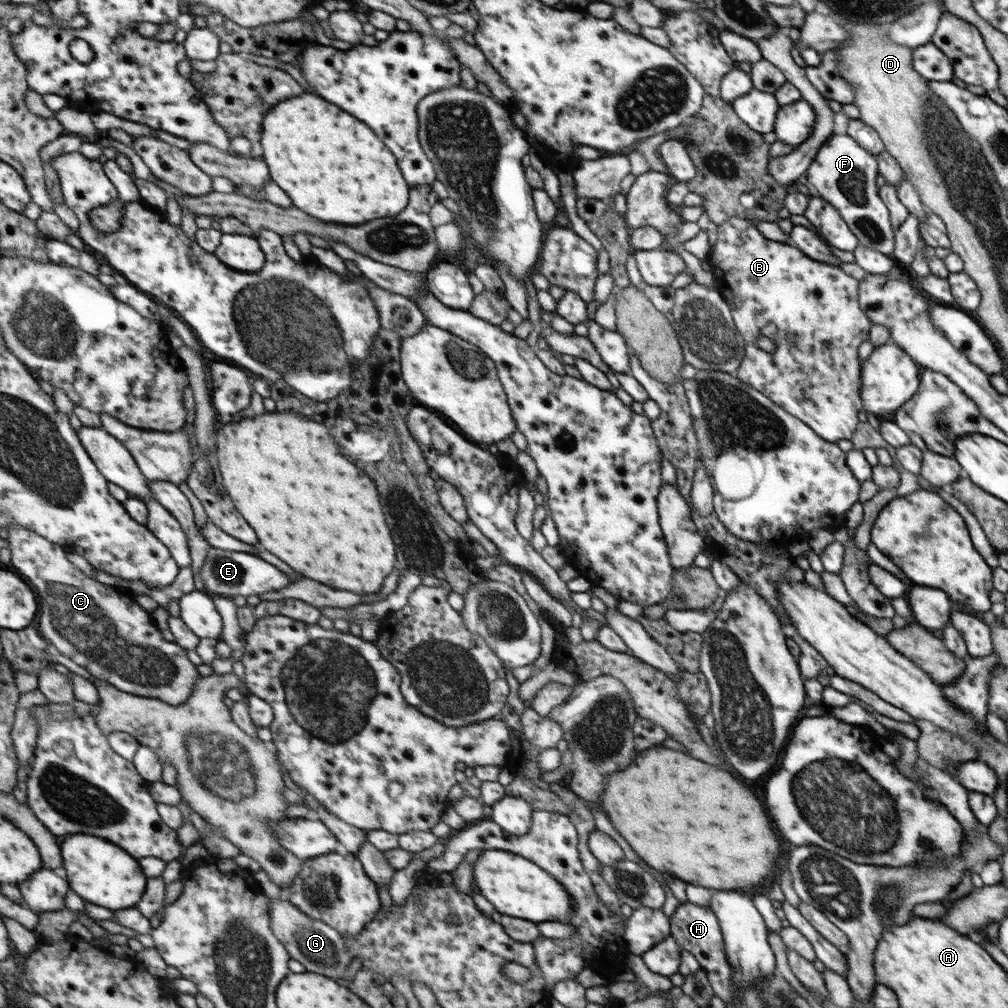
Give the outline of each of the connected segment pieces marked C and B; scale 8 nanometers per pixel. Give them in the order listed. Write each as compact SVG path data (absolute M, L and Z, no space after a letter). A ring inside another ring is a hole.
M12 524L9 529L12 550L12 566L20 570L40 592L41 616L37 623L39 632L58 650L85 667L93 676L114 687L138 696L162 699L175 707L184 706L202 680L200 670L188 658L188 650L176 642L168 642L152 618L152 612L144 609L135 597L117 586L103 584L84 574L76 564L68 560L68 549L52 542L36 530Z
M729 219L717 225L716 234L716 243L708 254L715 288L730 305L736 328L746 341L745 357L734 374L777 406L811 425L824 440L833 443L851 440L860 423L858 410L862 408L858 394L858 347L864 340L868 340L871 327L874 326L859 306L860 282L836 265L816 261L795 245L764 237L750 219ZM758 336L771 338L775 345L774 352L768 353L758 347Z

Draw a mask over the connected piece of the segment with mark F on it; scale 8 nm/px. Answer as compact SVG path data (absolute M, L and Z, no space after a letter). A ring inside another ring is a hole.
M831 135L829 140L820 146L807 173L807 179L813 184L817 195L832 204L840 212L840 216L848 221L851 231L859 238L859 246L892 255L894 230L891 218L888 218L889 209L886 208L885 202L880 200L882 196L878 196L878 166L876 158L870 152L850 136Z

